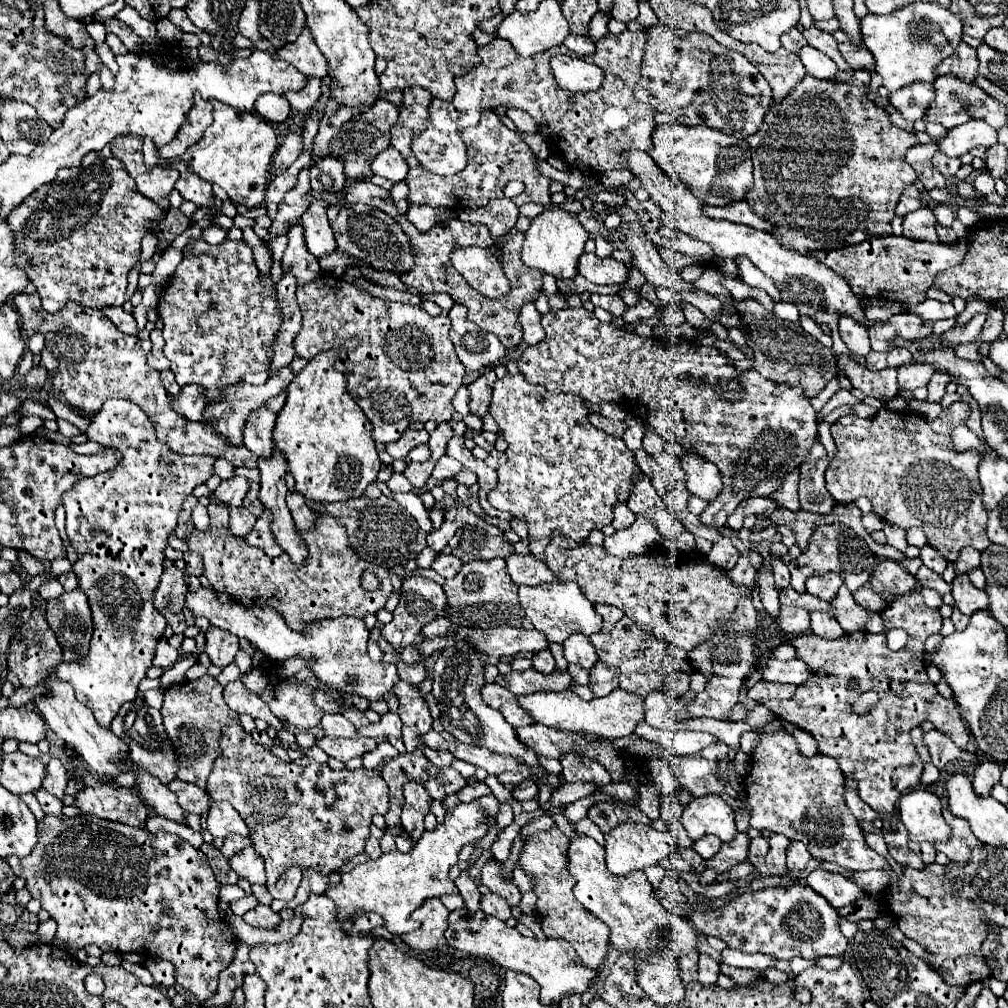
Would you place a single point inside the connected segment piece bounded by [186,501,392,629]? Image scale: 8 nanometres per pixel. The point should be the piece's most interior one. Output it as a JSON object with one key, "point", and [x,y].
{"point":[329,584]}

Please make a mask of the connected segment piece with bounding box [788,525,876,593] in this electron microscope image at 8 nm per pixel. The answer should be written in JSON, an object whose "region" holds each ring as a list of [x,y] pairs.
{"region":[[[820,525],[820,529],[816,529],[816,533],[812,535],[810,543],[808,543],[808,549],[792,561],[792,565],[788,565],[790,569],[790,575],[792,575],[792,587],[802,593],[802,585],[806,583],[806,577],[810,575],[816,575],[820,573],[822,567],[826,567],[826,571],[834,571],[838,573],[842,579],[844,579],[844,585],[856,593],[862,585],[868,583],[870,575],[872,575],[872,569],[876,565],[876,557],[872,557],[872,553],[868,553],[866,549],[868,545],[864,543],[864,539],[856,537],[848,527],[844,525]]]}

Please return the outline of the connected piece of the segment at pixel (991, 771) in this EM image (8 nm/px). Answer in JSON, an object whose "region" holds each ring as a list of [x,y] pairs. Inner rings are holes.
{"region":[[[984,761],[984,763],[976,769],[974,779],[972,779],[972,787],[974,787],[976,795],[980,795],[980,797],[990,795],[992,787],[1000,781],[1000,771],[1002,771],[1002,767],[1000,767],[998,763],[994,763],[994,761]]]}

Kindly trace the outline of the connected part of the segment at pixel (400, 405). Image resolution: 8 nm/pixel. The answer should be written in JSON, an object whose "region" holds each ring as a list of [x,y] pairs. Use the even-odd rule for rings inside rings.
{"region":[[[320,275],[316,281],[312,281],[312,285],[296,289],[296,301],[302,311],[302,327],[294,339],[296,357],[310,361],[316,357],[316,353],[340,347],[346,349],[346,355],[338,357],[346,377],[346,391],[372,423],[374,441],[398,441],[414,421],[444,423],[452,419],[452,399],[462,387],[466,371],[464,365],[460,365],[460,359],[456,357],[454,345],[448,337],[452,327],[448,317],[430,317],[422,307],[378,299],[334,275]]]}

